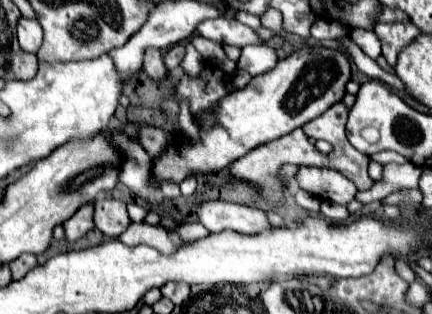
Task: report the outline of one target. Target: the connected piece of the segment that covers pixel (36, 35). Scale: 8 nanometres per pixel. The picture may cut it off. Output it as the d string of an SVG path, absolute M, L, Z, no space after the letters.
M22 17L18 23L18 41L26 53L36 53L44 41L44 31L38 25L38 21L30 21Z

